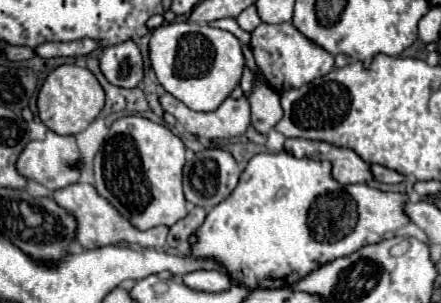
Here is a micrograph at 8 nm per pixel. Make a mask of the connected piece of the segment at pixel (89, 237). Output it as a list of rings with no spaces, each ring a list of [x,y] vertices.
[[[71,184],[63,190],[55,192],[55,202],[59,202],[59,206],[67,206],[67,210],[71,210],[71,214],[75,214],[77,222],[79,222],[79,234],[77,240],[79,244],[83,244],[85,248],[101,248],[101,246],[111,246],[111,244],[139,244],[141,248],[165,248],[165,238],[169,228],[167,226],[155,226],[149,230],[137,230],[115,206],[111,206],[91,184]]]

